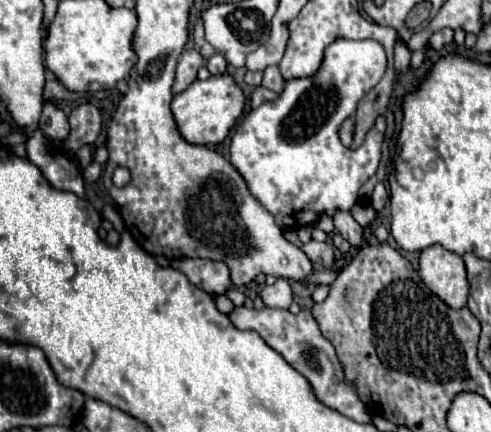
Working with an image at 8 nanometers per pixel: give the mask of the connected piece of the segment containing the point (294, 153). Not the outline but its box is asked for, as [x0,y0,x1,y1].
[229,39,387,229]

